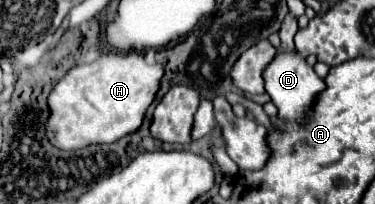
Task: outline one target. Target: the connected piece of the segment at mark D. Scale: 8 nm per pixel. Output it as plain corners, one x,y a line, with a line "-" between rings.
296,51
276,53
272,63
264,69
262,77
266,83
266,91
272,97
272,103
278,107
278,115
284,117
286,121
300,121
314,103
314,97
320,93
320,89
324,89
324,81
316,75
314,67
310,67
306,63
306,57
302,57

